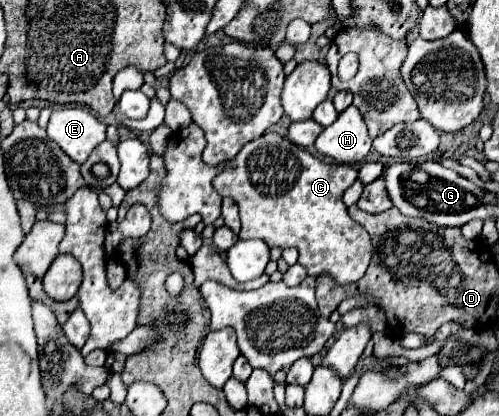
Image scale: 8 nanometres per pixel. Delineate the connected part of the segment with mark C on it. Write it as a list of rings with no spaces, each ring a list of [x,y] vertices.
[[[264,133],[260,139],[246,143],[242,151],[228,161],[224,171],[220,171],[212,185],[218,193],[232,197],[240,207],[242,219],[242,239],[262,239],[268,247],[296,247],[300,257],[298,263],[306,267],[308,275],[318,277],[328,273],[336,283],[356,283],[364,277],[372,259],[372,239],[364,227],[350,219],[346,205],[342,201],[344,191],[356,181],[358,173],[352,165],[328,165],[306,149],[290,143],[278,133]]]

